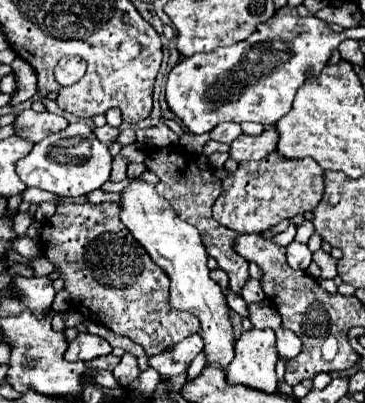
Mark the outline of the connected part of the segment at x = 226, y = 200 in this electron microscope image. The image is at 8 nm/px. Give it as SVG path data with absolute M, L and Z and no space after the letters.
M272 151L262 161L246 161L240 163L234 173L228 173L228 177L222 179L222 193L214 203L212 217L238 233L262 233L274 225L278 225L284 219L292 219L294 215L302 215L306 211L314 211L314 207L320 203L324 195L324 171L314 159L286 159L278 151Z

